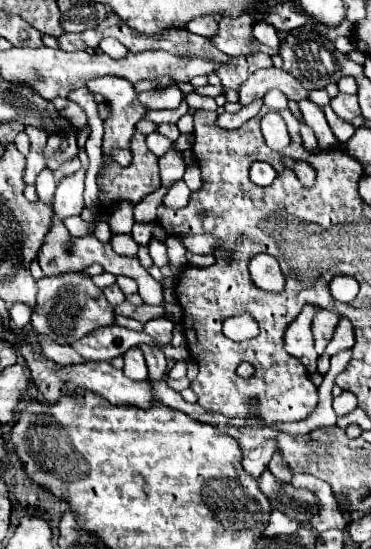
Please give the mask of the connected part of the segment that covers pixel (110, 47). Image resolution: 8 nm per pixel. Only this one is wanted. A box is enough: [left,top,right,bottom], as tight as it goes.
[99,38,128,59]

